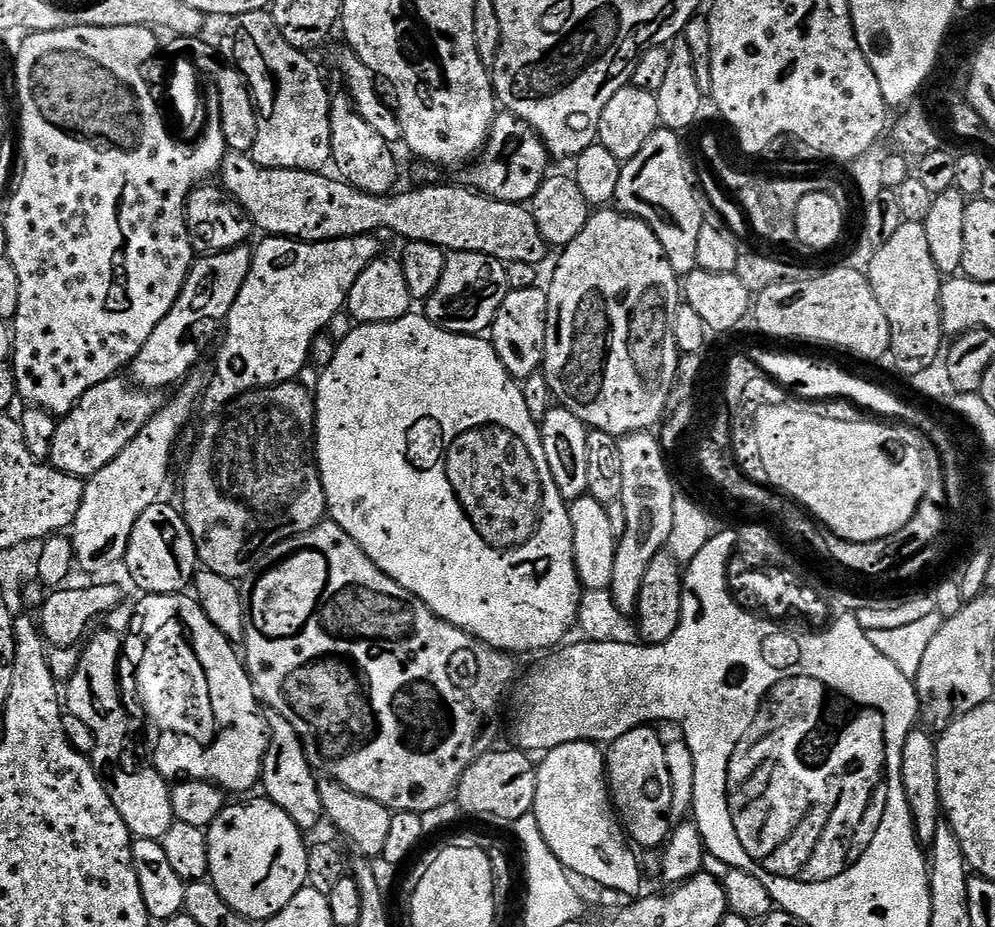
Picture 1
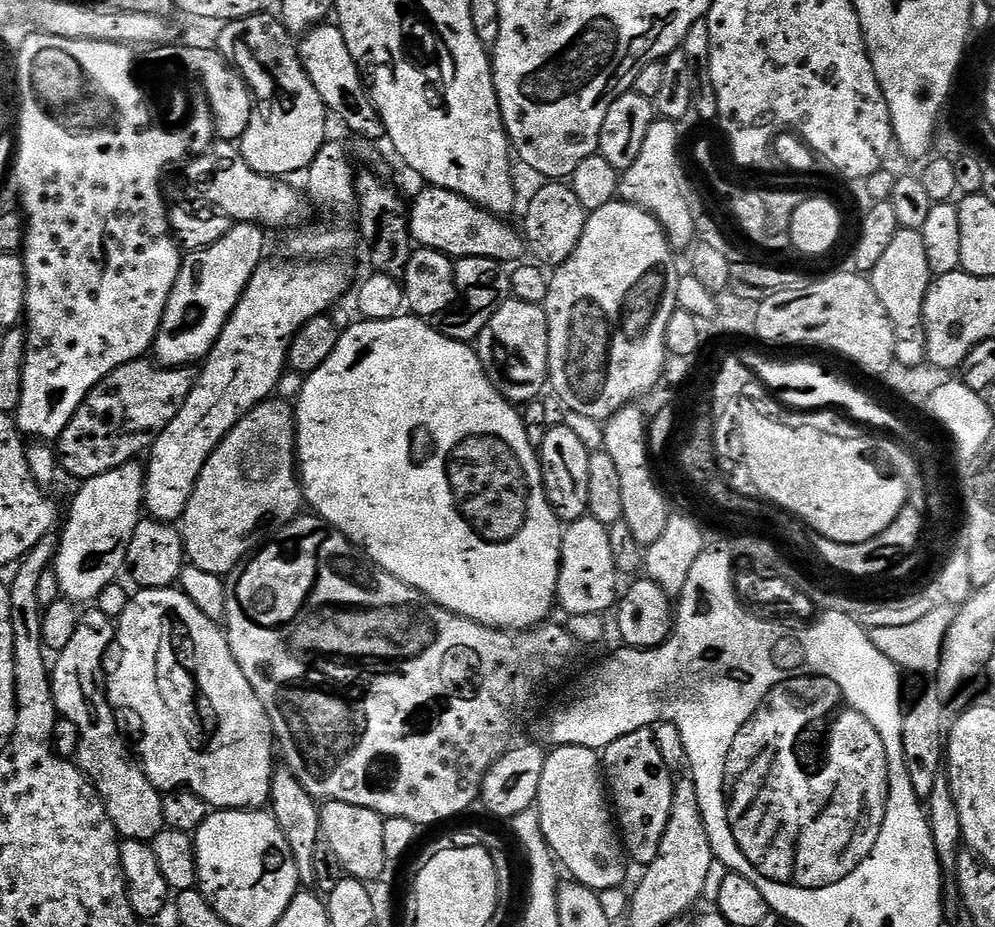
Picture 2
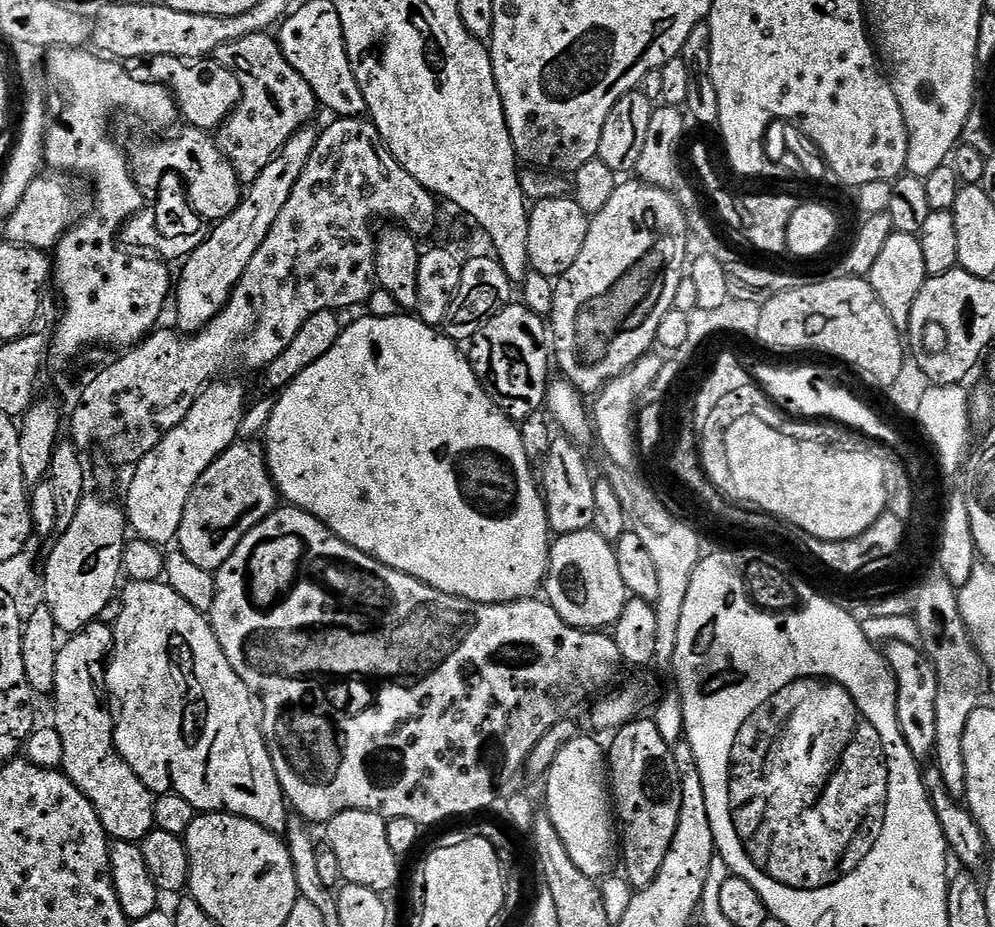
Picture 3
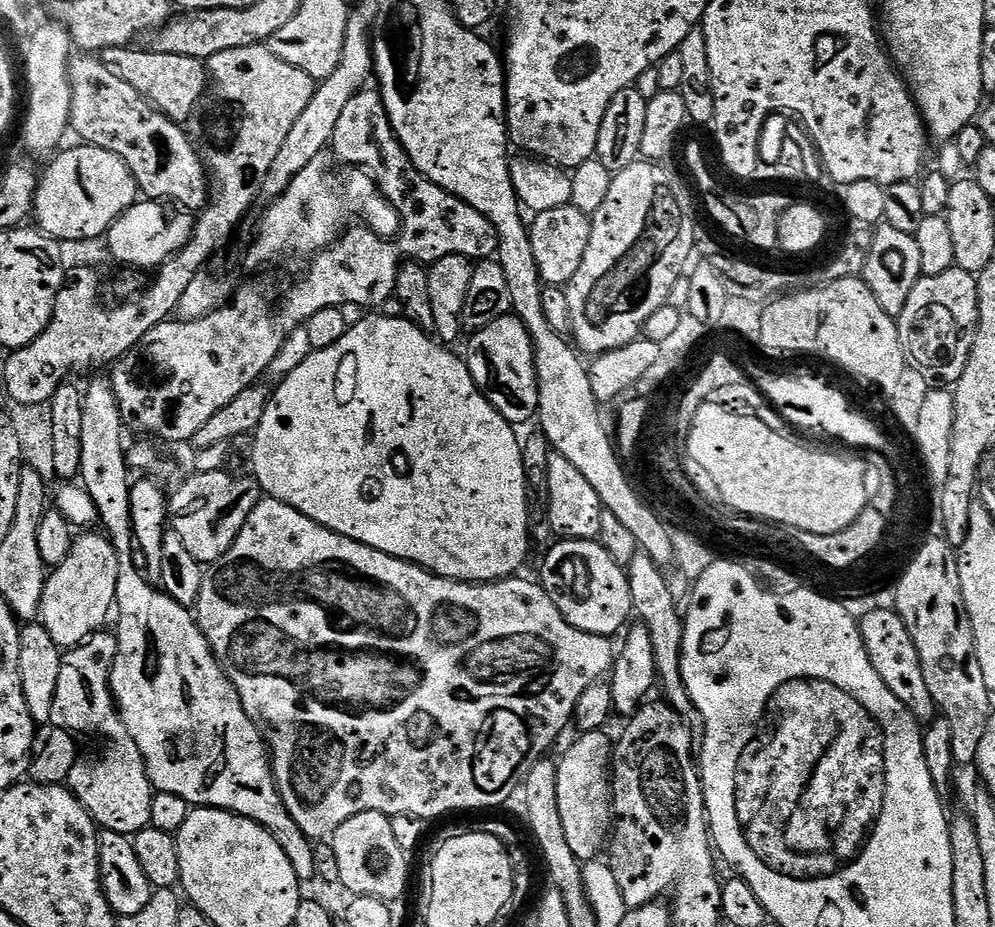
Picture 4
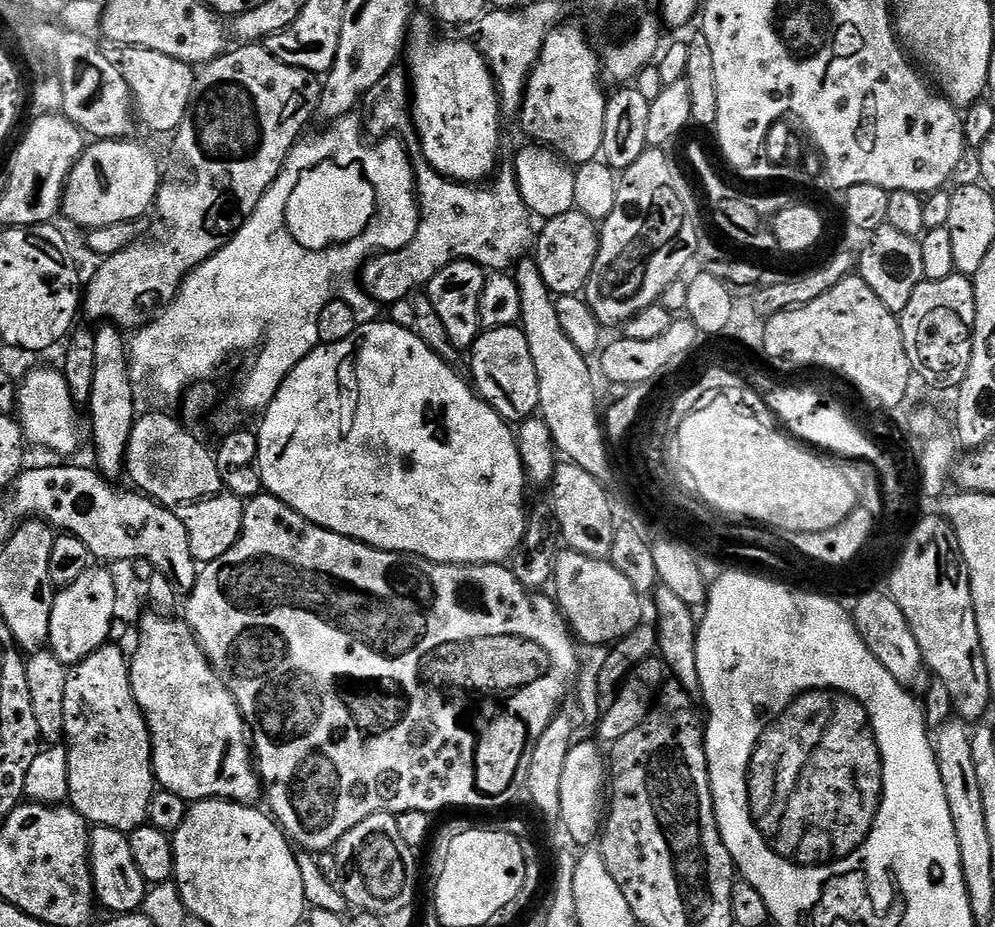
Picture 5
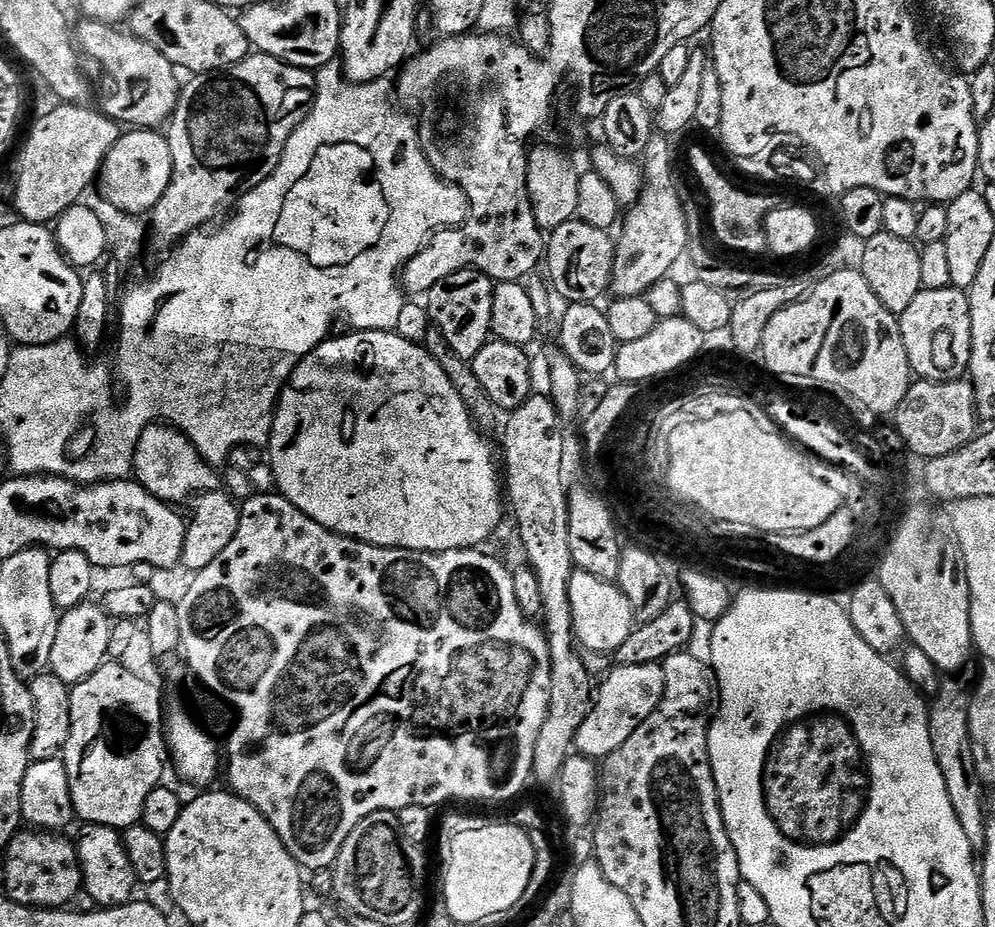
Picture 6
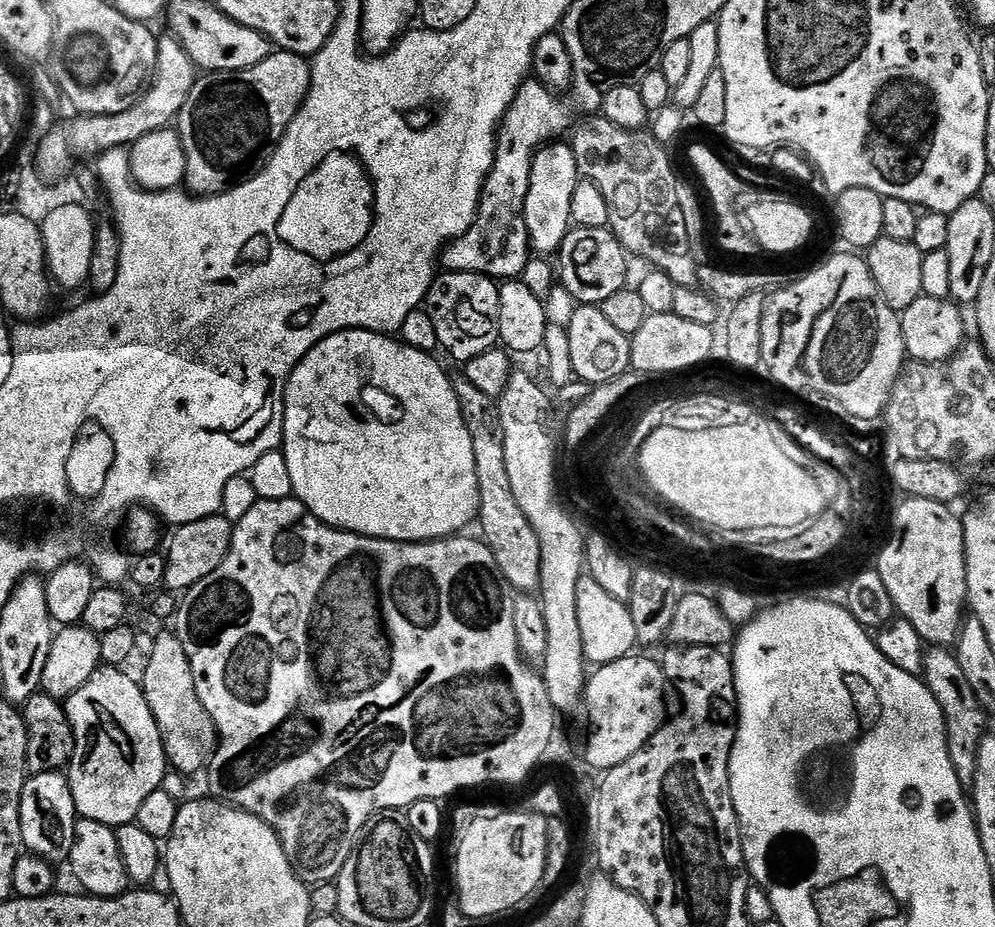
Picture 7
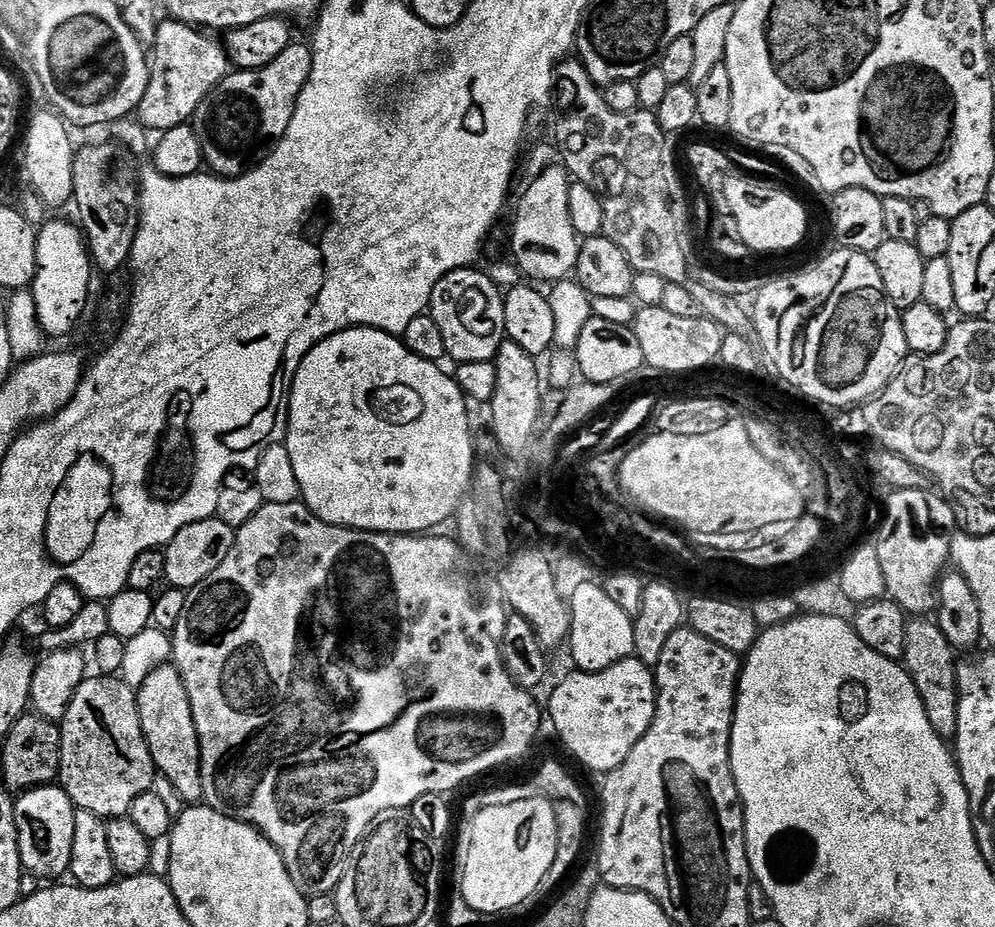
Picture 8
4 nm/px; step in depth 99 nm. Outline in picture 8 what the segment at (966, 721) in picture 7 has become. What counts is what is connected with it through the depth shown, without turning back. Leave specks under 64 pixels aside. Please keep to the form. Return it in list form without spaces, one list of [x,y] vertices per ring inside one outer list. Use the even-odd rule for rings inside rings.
[[[909,619],[906,630],[906,654],[902,663],[908,672],[908,677],[914,682],[922,698],[922,706],[926,706],[926,714],[936,731],[945,738],[955,737],[960,697],[956,689],[958,652],[950,646],[950,642],[946,642],[946,634],[942,634],[935,619]]]

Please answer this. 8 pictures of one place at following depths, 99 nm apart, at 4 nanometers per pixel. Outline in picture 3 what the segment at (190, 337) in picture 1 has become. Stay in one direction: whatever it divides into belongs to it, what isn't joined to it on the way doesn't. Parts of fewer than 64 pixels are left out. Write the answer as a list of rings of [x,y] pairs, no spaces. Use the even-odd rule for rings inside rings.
[[[305,126],[288,137],[280,154],[270,161],[256,180],[251,181],[249,188],[252,189],[243,193],[234,214],[219,221],[213,227],[216,229],[212,228],[205,240],[183,261],[184,273],[178,276],[178,283],[174,288],[176,320],[180,323],[178,328],[181,333],[199,332],[228,305],[236,283],[242,278],[246,266],[250,266],[250,258],[258,254],[274,220],[290,198],[291,191],[315,148],[317,135],[317,129]]]

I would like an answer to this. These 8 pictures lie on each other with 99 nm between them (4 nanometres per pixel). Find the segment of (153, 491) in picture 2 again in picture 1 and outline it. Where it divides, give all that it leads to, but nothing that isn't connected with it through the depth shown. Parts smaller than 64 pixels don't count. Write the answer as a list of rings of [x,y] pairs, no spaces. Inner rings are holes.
[[[369,234],[311,244],[305,240],[265,235],[264,241],[255,245],[250,270],[238,290],[238,298],[234,298],[234,306],[230,306],[223,321],[224,337],[220,340],[216,365],[212,368],[208,389],[204,392],[205,402],[219,410],[230,401],[237,400],[243,392],[295,381],[304,363],[309,363],[312,341],[347,305],[348,292],[358,280],[358,274],[362,274],[362,270],[366,270],[366,266],[381,255],[380,238],[379,235]]]

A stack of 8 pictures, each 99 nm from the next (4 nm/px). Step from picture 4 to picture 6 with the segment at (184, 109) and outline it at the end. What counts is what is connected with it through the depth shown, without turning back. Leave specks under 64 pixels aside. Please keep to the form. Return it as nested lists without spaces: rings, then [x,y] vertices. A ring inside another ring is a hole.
[[[85,18],[81,19],[80,22],[80,29],[77,27],[74,32],[75,43],[78,45],[79,51],[83,53],[87,59],[89,56],[89,58],[100,67],[100,88],[98,84],[98,96],[100,92],[100,104],[98,103],[99,111],[103,112],[104,115],[110,117],[112,120],[119,122],[121,125],[131,126],[136,130],[156,130],[161,126],[167,125],[168,121],[172,119],[172,111],[176,109],[176,103],[180,97],[180,90],[182,87],[182,80],[179,80],[179,78],[176,77],[178,72],[172,63],[170,63],[170,61],[158,50],[154,50],[154,46],[150,46],[150,42],[146,42],[142,38],[133,36],[132,33],[127,30],[121,30],[119,27],[103,24],[101,21],[87,20]]]

